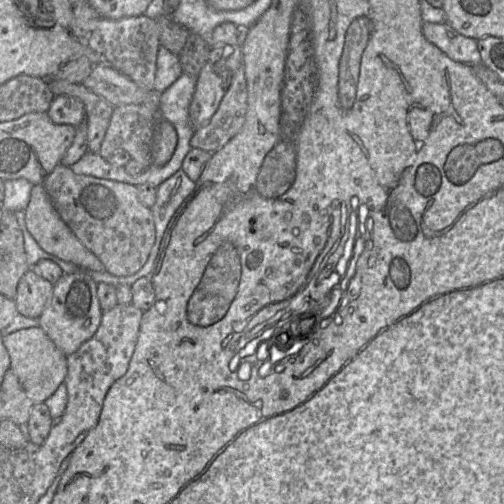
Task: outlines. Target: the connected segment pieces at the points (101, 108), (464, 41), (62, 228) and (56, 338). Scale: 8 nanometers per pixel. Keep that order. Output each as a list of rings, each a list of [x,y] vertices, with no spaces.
[[[47,79],[47,83],[54,96],[72,96],[84,103],[88,151],[98,153],[110,123],[113,107],[82,84],[57,79]]]
[[[423,21],[422,32],[429,42],[437,46],[450,59],[468,65],[483,63],[477,40],[460,34],[447,22],[430,23]]]
[[[42,184],[32,187],[30,201],[24,213],[27,230],[45,252],[71,262],[83,270],[106,271],[102,262],[78,240],[61,219]]]
[[[88,271],[64,274],[53,285],[52,299],[38,318],[39,327],[56,347],[68,356],[92,338],[101,323],[102,312],[97,297],[97,283],[88,275]]]

